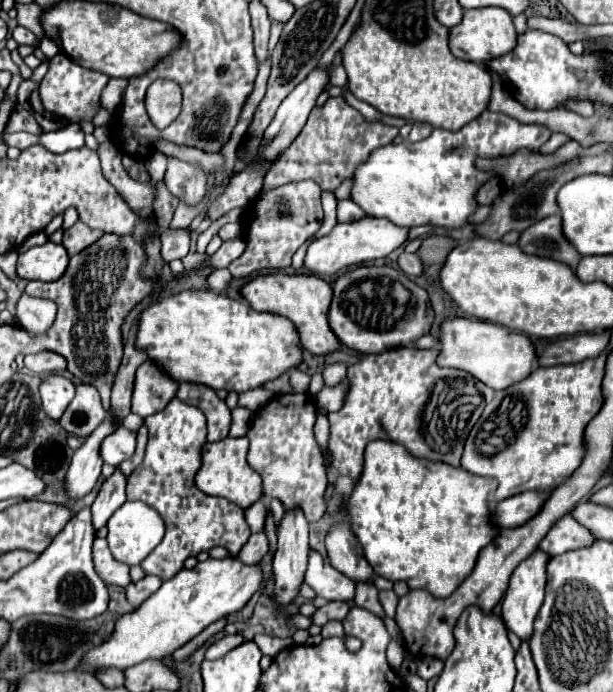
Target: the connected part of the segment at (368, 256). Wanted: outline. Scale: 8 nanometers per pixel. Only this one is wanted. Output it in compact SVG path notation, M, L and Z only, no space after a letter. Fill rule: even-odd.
M363 216L361 220L355 220L355 222L337 224L327 236L315 240L309 246L305 256L305 268L311 274L337 274L347 266L385 258L387 254L391 254L393 250L397 250L401 244L407 242L409 230L411 228L399 228L391 220L377 218L377 216Z

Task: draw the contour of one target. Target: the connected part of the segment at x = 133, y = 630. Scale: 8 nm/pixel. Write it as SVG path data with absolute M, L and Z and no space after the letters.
M207 558L191 570L181 570L177 576L163 582L163 586L147 598L135 612L123 614L113 636L107 644L101 644L85 656L85 664L93 670L101 668L119 668L125 670L149 658L163 658L173 654L177 648L195 638L211 622L225 618L241 610L251 596L259 590L263 580L263 570L259 564L243 564L239 558Z

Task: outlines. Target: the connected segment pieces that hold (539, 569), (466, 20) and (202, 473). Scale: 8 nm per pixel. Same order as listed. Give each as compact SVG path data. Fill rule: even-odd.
M539 548L529 556L525 558L517 568L515 572L511 574L511 580L509 580L509 588L505 592L505 598L503 598L503 620L505 624L509 626L509 630L513 630L519 638L529 638L533 634L533 620L543 604L543 596L545 596L545 584L547 584L547 562L549 562L549 554L541 552Z
M477 8L477 10L465 10L463 20L449 30L449 50L453 56L469 62L485 62L489 58L503 56L513 50L517 42L517 32L513 26L513 20L509 12L503 8Z
M225 438L215 444L207 444L203 452L203 466L197 472L197 488L209 496L221 496L229 502L237 504L239 508L247 510L251 504L255 504L263 492L261 492L261 476L249 466L247 462L247 450L249 440L243 438Z

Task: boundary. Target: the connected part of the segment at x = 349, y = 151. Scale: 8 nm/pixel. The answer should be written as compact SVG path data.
M341 96L329 98L321 108L311 110L305 128L289 146L289 152L285 152L285 156L273 164L273 172L265 176L263 190L273 190L289 182L313 180L321 186L321 190L335 192L343 180L353 176L357 164L361 164L369 152L373 152L377 146L391 144L397 134L399 130L395 126L387 126L381 120L365 120L365 116L351 108Z

